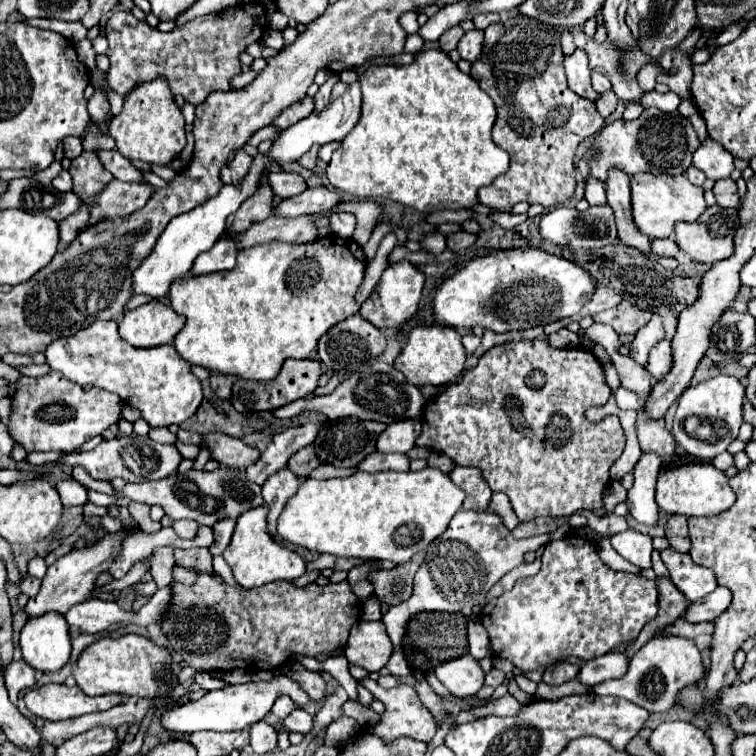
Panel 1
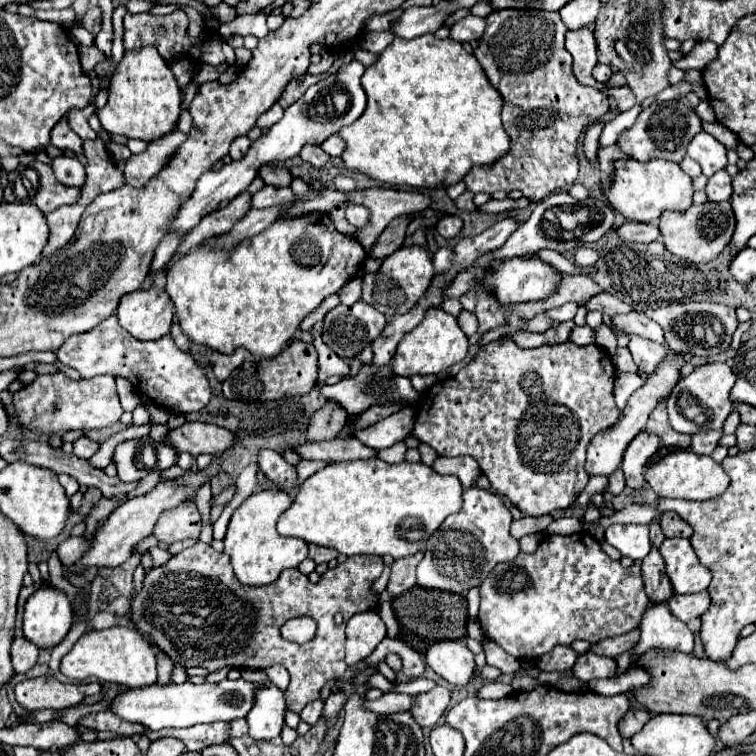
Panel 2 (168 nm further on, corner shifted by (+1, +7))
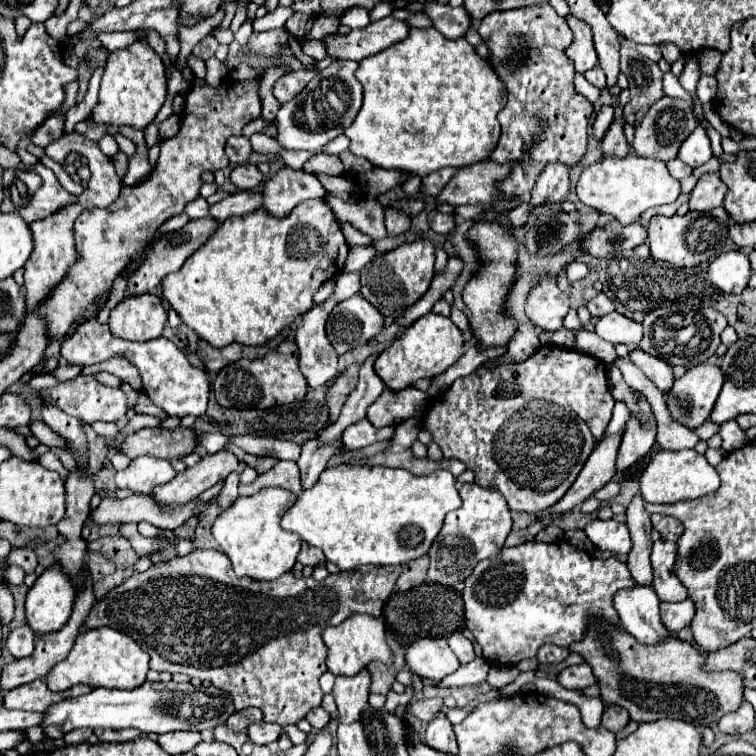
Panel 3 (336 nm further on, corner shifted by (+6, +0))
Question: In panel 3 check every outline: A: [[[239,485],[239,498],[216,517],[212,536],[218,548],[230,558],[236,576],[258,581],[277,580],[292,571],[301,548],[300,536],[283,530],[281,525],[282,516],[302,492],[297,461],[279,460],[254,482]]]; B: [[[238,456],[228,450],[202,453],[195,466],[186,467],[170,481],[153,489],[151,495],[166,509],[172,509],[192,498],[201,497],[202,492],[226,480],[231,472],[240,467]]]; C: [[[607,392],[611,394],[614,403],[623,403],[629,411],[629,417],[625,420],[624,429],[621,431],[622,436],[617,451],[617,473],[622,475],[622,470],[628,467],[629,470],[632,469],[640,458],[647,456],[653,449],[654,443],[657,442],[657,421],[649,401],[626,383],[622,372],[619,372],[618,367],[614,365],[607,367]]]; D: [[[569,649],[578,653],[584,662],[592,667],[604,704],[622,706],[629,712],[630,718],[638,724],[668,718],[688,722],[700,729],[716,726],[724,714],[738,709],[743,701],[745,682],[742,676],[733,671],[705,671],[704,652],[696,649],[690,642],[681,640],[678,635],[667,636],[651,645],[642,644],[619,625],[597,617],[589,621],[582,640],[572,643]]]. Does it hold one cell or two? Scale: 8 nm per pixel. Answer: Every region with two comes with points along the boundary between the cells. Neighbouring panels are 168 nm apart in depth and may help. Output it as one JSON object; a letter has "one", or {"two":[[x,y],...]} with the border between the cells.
{"A":{"two":[[297,495],[285,487],[264,486],[253,494],[241,495],[239,497]]},"B":"one","C":"one","D":"one"}

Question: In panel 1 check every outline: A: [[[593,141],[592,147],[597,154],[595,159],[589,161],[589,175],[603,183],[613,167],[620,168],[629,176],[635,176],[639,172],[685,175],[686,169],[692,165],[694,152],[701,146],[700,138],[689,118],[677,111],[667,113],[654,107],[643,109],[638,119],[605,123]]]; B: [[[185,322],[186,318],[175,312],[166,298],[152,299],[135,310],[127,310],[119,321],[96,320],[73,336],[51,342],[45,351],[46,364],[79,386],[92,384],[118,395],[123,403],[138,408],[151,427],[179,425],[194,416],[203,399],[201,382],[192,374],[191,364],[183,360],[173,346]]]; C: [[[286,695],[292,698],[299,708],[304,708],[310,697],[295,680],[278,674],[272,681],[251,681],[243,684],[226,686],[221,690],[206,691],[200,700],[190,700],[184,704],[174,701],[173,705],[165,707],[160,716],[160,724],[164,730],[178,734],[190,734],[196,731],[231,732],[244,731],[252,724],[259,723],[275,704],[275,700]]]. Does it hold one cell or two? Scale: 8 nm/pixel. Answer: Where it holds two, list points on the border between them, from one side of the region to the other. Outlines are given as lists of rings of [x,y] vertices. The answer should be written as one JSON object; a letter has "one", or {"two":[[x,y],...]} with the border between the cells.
{"A":"one","B":{"two":[[117,321],[119,335],[132,345],[152,347],[167,343],[172,344]]},"C":"one"}

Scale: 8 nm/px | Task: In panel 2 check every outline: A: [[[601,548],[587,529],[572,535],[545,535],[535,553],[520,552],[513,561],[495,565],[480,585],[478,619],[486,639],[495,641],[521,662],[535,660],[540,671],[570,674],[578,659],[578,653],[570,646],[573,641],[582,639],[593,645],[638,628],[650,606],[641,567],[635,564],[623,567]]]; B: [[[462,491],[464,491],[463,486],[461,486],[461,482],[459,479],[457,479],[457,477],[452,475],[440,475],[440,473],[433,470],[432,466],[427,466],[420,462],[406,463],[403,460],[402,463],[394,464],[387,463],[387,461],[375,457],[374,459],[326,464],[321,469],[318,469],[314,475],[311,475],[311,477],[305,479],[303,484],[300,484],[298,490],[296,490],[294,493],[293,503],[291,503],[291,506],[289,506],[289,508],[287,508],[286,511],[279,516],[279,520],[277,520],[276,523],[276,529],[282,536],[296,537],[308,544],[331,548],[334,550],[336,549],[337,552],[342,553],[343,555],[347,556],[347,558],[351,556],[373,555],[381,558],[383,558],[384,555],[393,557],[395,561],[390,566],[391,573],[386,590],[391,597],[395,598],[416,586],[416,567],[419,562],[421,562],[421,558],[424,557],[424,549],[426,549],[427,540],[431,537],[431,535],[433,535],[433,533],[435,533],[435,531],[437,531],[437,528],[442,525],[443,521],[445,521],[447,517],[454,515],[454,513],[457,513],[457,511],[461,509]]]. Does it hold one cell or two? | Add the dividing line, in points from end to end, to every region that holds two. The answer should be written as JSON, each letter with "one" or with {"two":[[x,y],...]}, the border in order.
{"A":{"two":[[569,646],[557,644],[549,652],[535,660]]},"B":{"two":[[423,550],[421,549],[395,560]]}}

